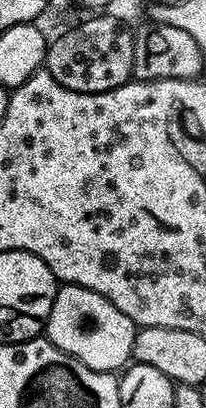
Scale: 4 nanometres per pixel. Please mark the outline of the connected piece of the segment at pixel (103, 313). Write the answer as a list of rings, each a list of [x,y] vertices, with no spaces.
[[[63,284],[55,296],[53,310],[49,310],[45,336],[65,354],[85,362],[89,370],[118,373],[132,359],[136,331],[136,324],[125,318],[109,298],[76,284]]]

